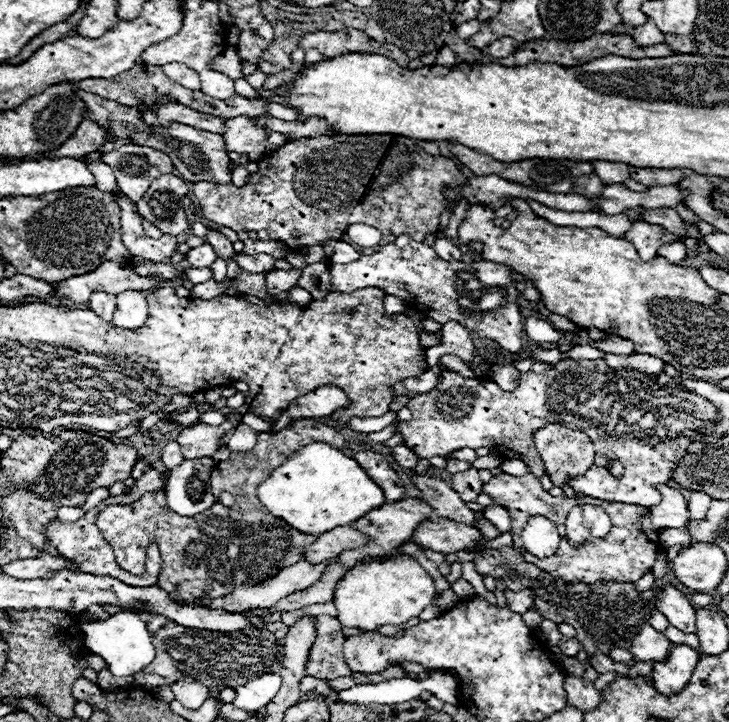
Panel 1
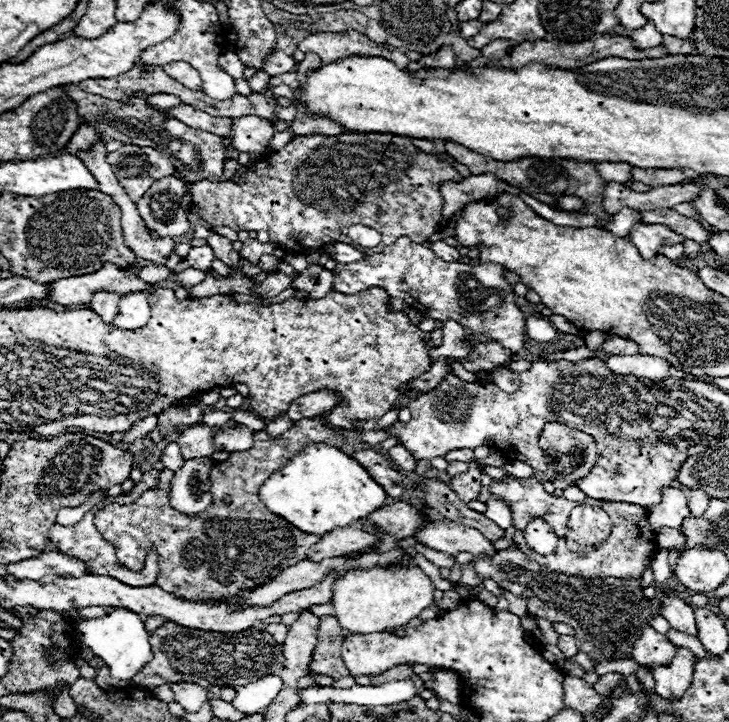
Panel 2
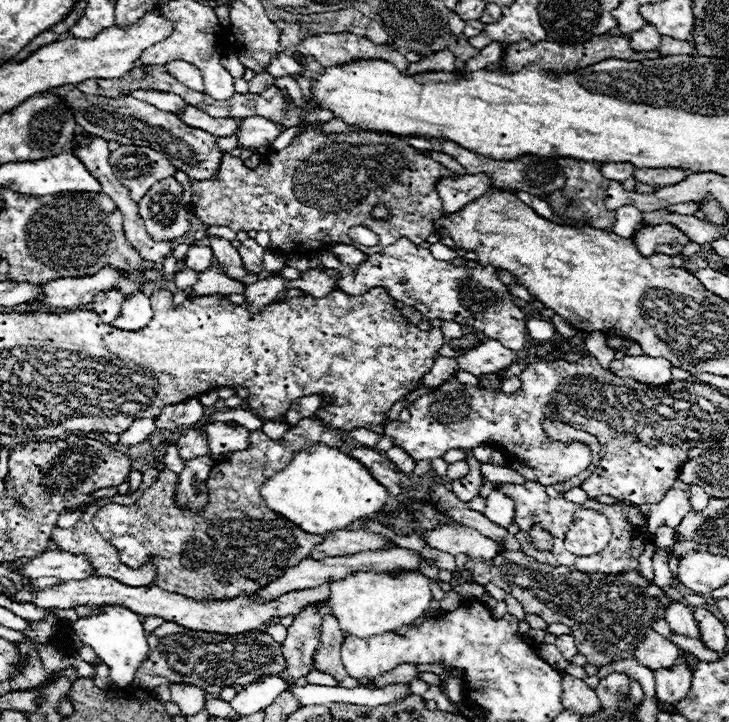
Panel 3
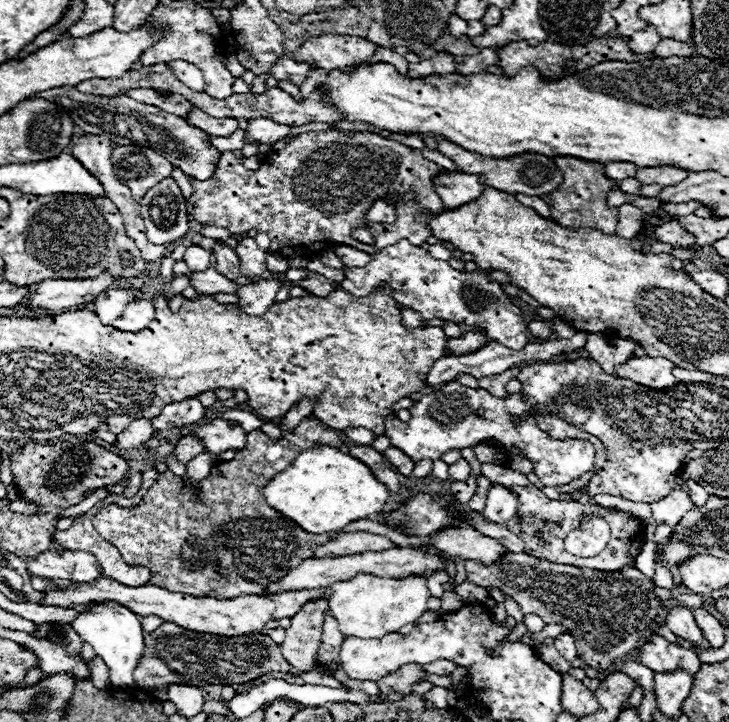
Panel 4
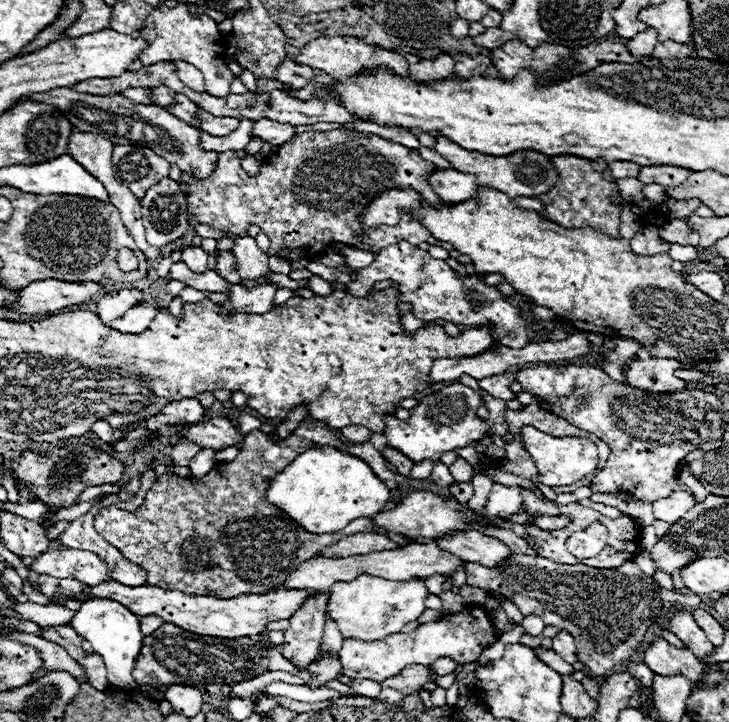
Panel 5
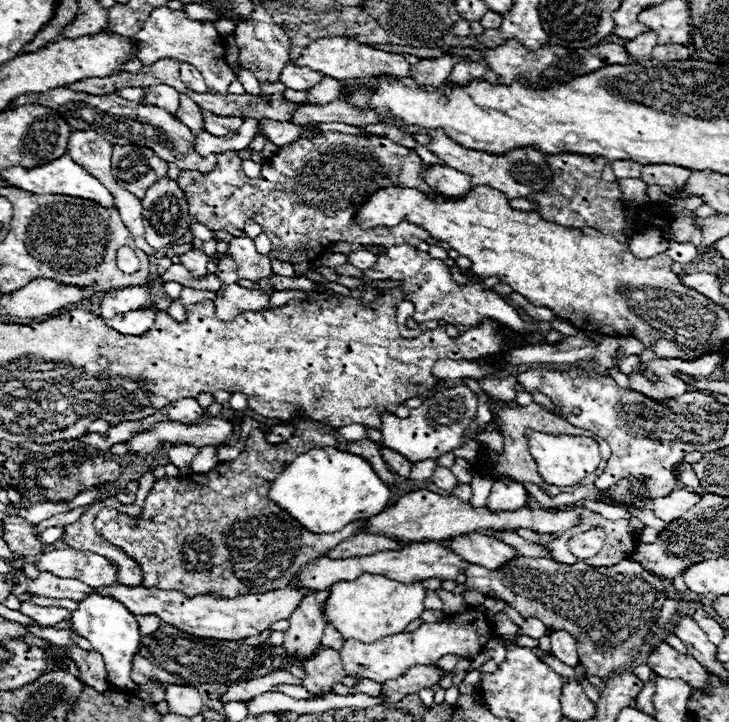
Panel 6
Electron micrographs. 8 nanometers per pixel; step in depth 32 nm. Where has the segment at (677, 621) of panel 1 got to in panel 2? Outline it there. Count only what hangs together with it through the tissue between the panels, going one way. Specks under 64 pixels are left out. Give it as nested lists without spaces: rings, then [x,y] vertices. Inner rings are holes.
[[[672,588],[668,592],[664,592],[662,604],[660,604],[660,614],[670,622],[670,626],[674,630],[696,636],[698,628],[696,628],[696,620],[694,620],[694,608],[684,598],[680,598]]]

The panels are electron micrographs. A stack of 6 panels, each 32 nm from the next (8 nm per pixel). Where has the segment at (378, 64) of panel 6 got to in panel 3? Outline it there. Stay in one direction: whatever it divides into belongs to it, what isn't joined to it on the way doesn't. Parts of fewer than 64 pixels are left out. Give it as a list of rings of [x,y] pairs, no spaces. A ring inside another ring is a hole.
[[[352,32],[344,34],[316,34],[300,42],[298,52],[302,56],[314,56],[324,68],[334,64],[344,64],[354,58],[382,58],[396,64],[400,72],[406,72],[408,60],[392,46],[374,44],[366,36],[358,36]]]

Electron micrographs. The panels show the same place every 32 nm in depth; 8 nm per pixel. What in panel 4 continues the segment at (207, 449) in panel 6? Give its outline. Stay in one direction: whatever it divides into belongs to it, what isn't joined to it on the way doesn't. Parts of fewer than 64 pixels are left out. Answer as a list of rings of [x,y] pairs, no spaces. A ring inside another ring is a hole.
[[[204,452],[202,456],[196,456],[194,460],[190,460],[186,464],[186,474],[182,476],[186,486],[196,486],[200,484],[200,480],[204,480],[210,474],[210,468],[214,466],[214,454],[212,452]]]

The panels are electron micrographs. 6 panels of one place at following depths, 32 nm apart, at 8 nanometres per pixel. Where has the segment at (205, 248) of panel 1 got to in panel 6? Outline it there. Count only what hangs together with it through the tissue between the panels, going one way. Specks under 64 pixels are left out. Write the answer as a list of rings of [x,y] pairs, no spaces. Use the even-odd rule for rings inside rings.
[[[192,248],[190,252],[182,254],[180,262],[194,274],[194,276],[204,276],[206,274],[206,264],[208,264],[208,256],[202,252],[202,250],[196,250]]]

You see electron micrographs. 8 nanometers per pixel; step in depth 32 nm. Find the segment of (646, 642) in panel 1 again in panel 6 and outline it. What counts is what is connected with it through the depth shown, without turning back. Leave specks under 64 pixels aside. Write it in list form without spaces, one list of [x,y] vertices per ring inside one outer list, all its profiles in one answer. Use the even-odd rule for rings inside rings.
[[[658,642],[648,654],[648,666],[658,676],[674,676],[686,680],[694,690],[708,688],[708,672],[692,654],[680,654],[668,642]]]

